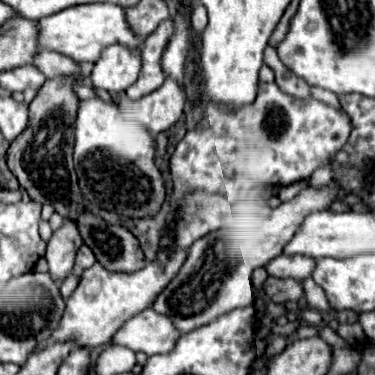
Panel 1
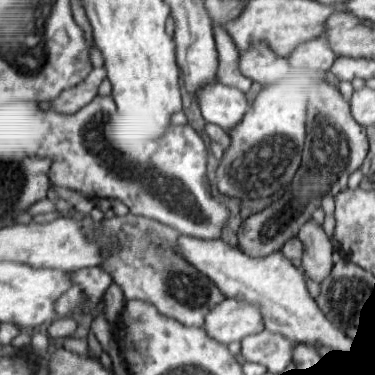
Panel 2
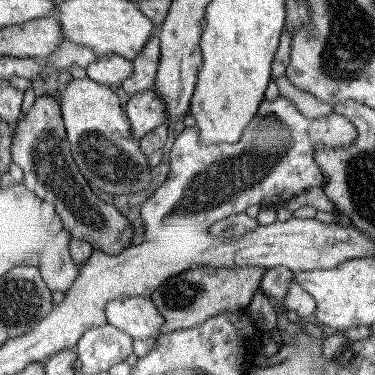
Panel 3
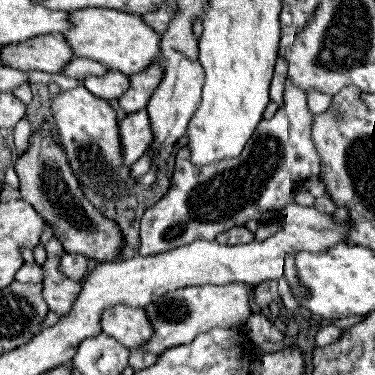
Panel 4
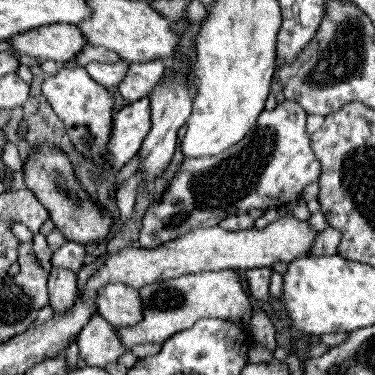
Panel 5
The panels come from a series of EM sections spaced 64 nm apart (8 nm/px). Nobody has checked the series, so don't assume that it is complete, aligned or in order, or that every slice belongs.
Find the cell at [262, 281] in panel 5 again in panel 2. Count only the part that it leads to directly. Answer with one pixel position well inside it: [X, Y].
[93, 281]

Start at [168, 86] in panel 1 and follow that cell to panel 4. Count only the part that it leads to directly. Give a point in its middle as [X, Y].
[136, 131]

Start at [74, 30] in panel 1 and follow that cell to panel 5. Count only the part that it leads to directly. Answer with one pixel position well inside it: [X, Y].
[130, 29]

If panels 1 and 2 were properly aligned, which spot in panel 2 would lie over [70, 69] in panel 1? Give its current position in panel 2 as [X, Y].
[306, 58]

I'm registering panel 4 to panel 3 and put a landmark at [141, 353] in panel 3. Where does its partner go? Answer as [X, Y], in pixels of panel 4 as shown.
[140, 366]

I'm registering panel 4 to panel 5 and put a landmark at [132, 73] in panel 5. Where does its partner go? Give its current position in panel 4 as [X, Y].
[131, 86]

